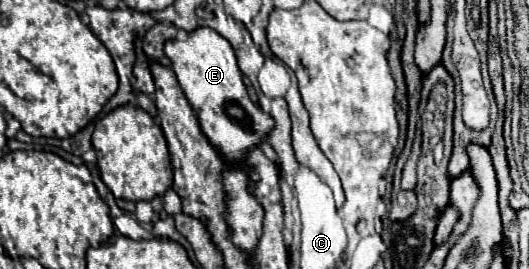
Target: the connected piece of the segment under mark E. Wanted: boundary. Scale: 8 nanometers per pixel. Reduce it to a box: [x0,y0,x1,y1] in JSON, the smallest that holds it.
[165,27,273,161]

